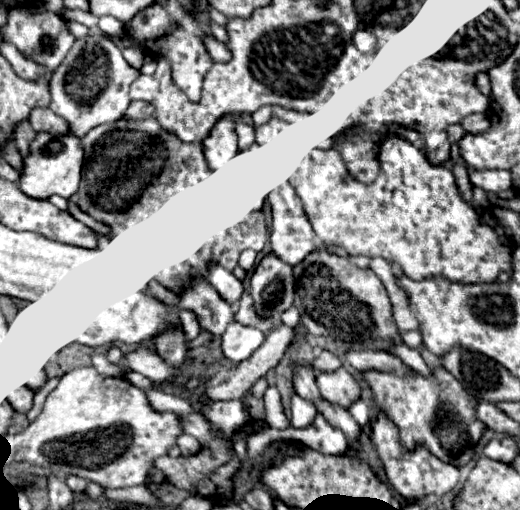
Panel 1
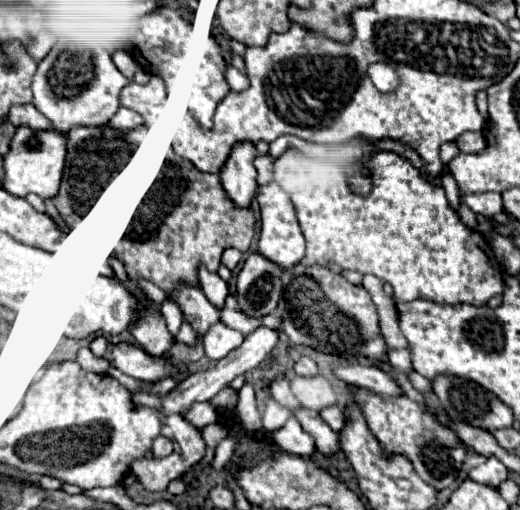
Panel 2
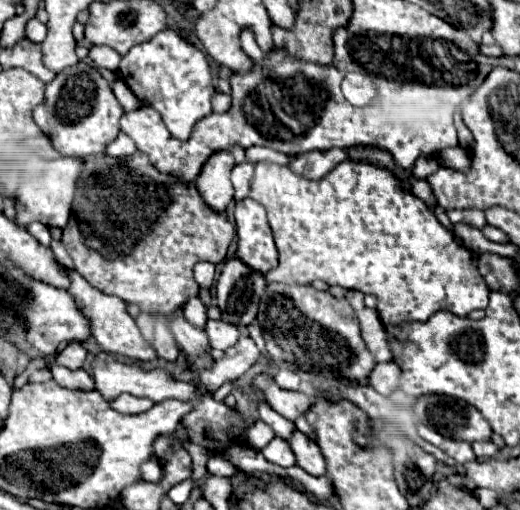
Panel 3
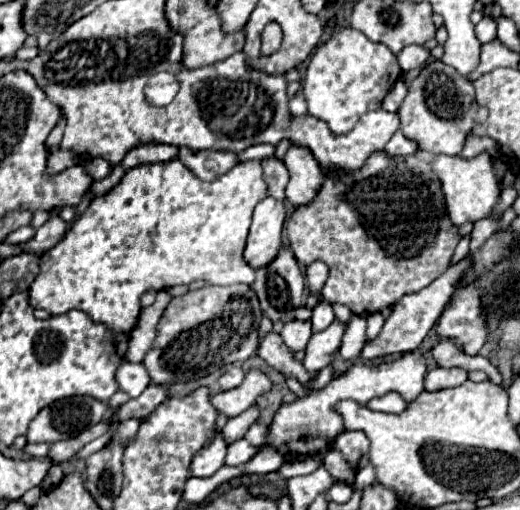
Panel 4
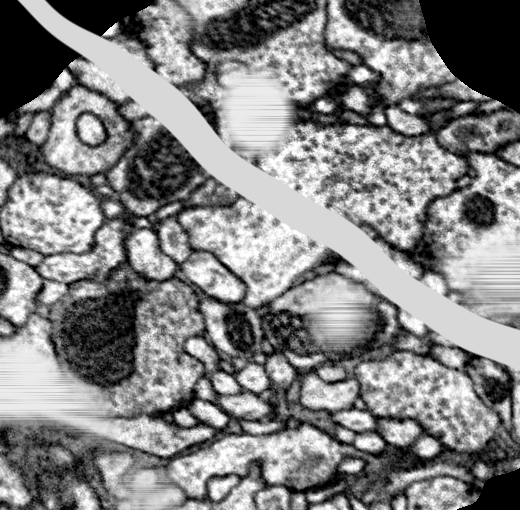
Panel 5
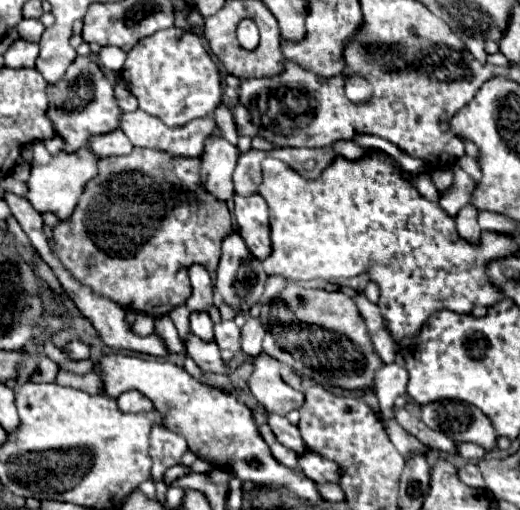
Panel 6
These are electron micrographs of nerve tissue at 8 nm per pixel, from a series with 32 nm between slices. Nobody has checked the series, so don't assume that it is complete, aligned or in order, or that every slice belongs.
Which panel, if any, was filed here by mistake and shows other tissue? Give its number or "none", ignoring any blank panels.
none

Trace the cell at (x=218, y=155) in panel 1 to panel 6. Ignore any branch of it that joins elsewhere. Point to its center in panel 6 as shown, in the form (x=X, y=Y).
(x=221, y=156)

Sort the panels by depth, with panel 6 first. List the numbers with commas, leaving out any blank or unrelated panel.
6, 5, 4, 3, 2, 1

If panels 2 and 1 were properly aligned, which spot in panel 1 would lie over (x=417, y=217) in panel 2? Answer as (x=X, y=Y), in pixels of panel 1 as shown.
(x=425, y=198)

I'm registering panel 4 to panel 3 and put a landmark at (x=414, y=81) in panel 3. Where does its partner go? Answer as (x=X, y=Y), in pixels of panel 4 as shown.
(x=105, y=81)

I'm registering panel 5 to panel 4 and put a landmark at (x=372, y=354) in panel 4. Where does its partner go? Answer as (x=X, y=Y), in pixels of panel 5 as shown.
(x=204, y=439)

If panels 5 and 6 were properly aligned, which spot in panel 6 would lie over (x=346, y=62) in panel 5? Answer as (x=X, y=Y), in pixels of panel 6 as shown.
(x=461, y=145)

